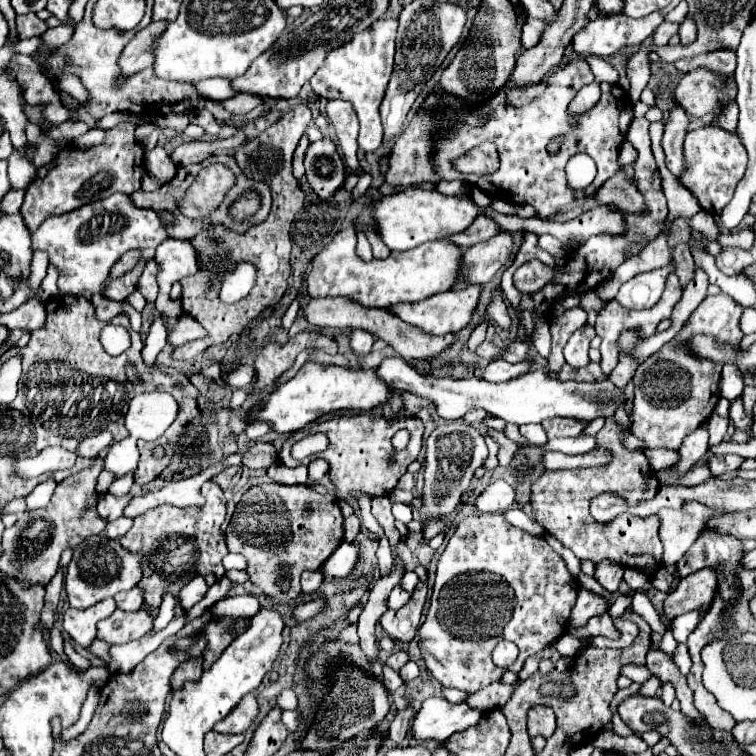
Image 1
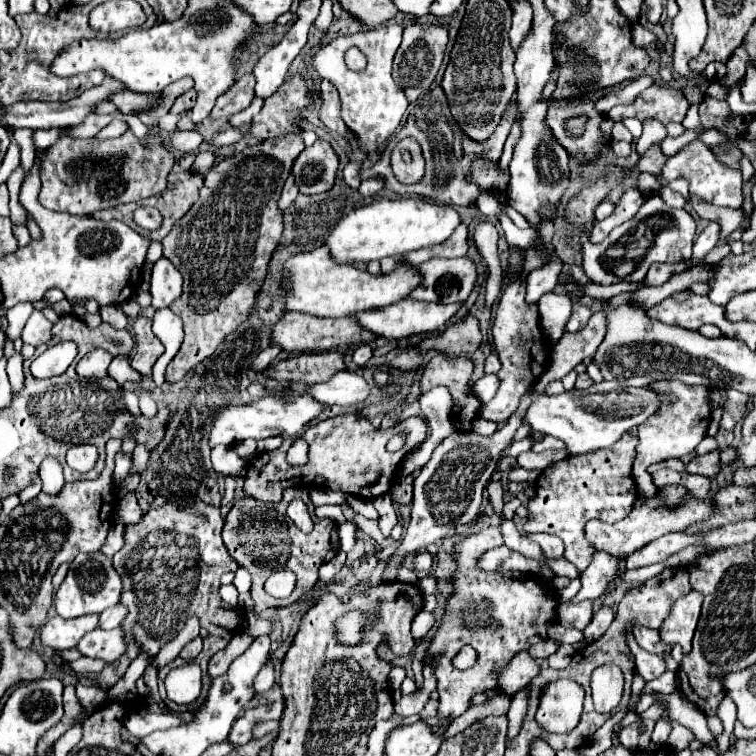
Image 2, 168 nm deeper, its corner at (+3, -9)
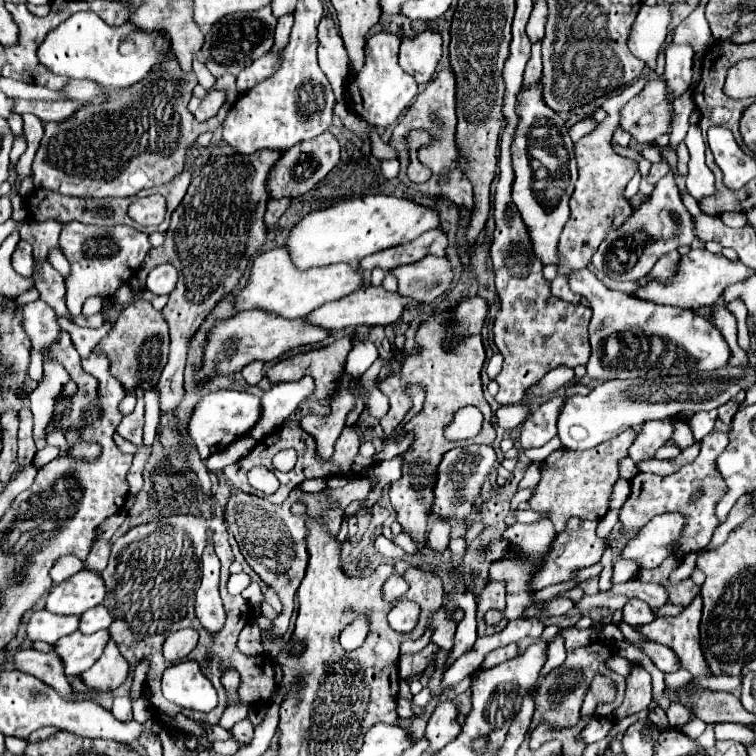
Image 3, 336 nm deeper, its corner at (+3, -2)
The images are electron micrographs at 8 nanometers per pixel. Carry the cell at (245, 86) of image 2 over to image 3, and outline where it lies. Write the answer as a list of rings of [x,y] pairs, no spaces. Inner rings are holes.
[[[211,90],[211,92],[201,100],[199,108],[193,112],[195,120],[199,120],[199,122],[209,120],[211,116],[217,114],[217,110],[219,110],[219,106],[221,106],[223,102],[225,102],[225,92],[221,92],[221,90]]]

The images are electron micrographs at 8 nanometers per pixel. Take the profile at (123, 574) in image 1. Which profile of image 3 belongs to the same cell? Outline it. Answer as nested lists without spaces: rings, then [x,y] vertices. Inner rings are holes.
[[[81,570],[79,574],[67,578],[55,586],[45,602],[45,610],[53,614],[71,614],[71,612],[85,612],[93,606],[99,606],[105,598],[105,586],[101,574]]]

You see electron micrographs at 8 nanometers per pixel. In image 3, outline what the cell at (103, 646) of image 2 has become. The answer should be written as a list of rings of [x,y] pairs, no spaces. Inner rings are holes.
[[[99,630],[91,636],[73,632],[59,638],[59,642],[53,644],[53,652],[61,658],[65,676],[75,676],[87,670],[87,666],[91,666],[99,658],[101,650],[107,644],[107,638],[109,630]]]

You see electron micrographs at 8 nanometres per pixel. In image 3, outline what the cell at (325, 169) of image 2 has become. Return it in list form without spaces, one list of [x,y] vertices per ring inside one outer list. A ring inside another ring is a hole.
[[[323,132],[321,136],[295,144],[291,150],[285,150],[281,158],[275,162],[275,166],[269,172],[267,178],[267,192],[269,198],[297,198],[309,192],[317,182],[321,182],[339,162],[339,142],[331,132]]]

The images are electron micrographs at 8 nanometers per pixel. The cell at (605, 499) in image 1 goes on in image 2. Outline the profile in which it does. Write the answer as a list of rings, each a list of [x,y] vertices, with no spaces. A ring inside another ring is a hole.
[[[651,497],[651,499],[643,499],[643,501],[639,499],[635,509],[619,523],[609,525],[609,523],[591,519],[585,525],[585,533],[587,533],[587,539],[591,541],[591,545],[595,545],[595,551],[603,551],[603,553],[611,553],[611,555],[631,555],[633,551],[645,547],[647,543],[655,541],[657,537],[663,537],[673,531],[687,531],[691,525],[711,519],[713,513],[715,513],[715,507],[713,507],[711,499],[705,499],[705,501],[683,499],[681,503],[671,507],[665,501],[661,501],[659,497]]]

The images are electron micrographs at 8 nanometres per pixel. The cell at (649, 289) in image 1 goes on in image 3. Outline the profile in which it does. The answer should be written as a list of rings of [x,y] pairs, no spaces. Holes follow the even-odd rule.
[[[724,212],[720,218],[726,226],[731,228],[740,228],[747,224],[745,212]]]

